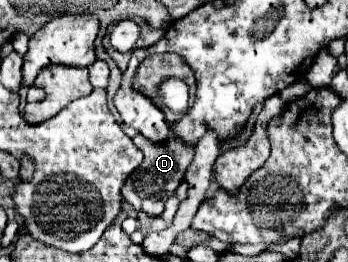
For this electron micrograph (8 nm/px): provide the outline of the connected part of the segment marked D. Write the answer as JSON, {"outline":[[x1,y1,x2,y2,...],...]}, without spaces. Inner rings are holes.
{"outline":[[142,135,134,137,134,145,144,153,144,161,132,175,128,175,128,183,124,183,122,187,122,197,136,211,158,217,164,211,166,199,172,197,176,187,184,181,186,169,194,159,194,147,184,147,184,143,180,143,180,139,176,137,168,139,168,143,148,143,148,139,144,139]]}

